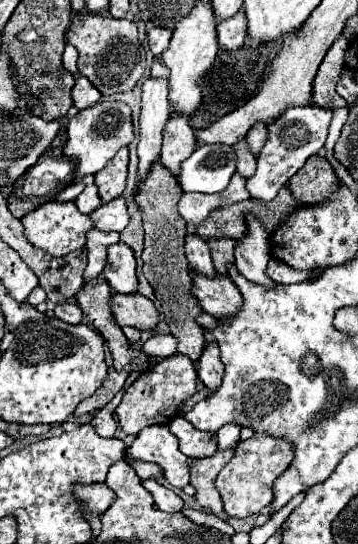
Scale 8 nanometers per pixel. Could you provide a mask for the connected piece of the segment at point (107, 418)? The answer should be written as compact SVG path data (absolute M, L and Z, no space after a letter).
M121 393L115 395L115 399L111 401L111 405L105 405L103 409L99 409L99 413L93 415L91 425L93 425L93 429L95 429L101 437L113 437L113 435L115 435L117 423L113 421L113 411L117 409L119 401L121 401Z

